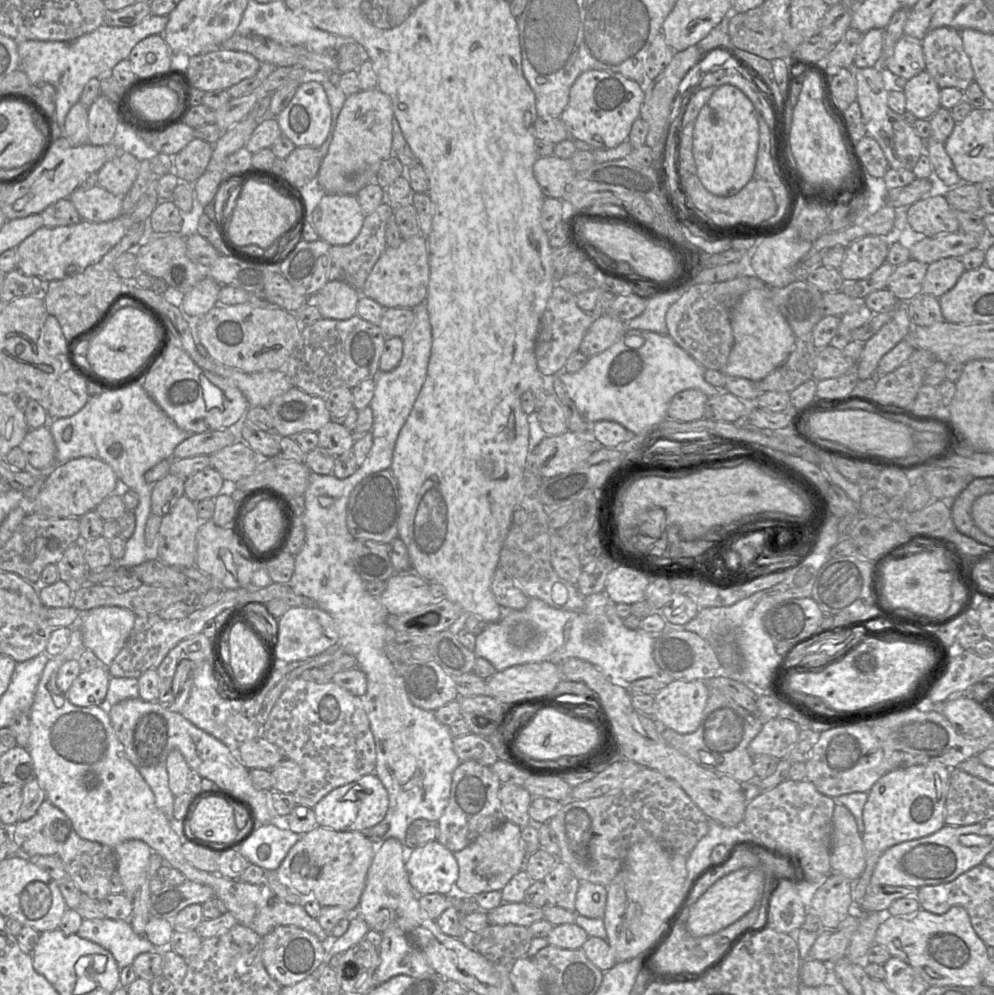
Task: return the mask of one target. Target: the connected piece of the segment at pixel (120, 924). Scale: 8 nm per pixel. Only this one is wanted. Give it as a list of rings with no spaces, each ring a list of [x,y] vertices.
[[[83,919],[76,934],[108,950],[120,970],[131,965],[134,959],[142,953],[151,952],[163,955],[167,951],[172,951],[170,942],[157,946],[152,944],[145,935],[136,934],[128,920]]]

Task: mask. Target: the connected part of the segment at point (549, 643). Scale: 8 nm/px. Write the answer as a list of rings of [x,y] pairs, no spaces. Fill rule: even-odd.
[[[603,591],[586,596],[581,611],[562,610],[535,598],[530,599],[522,610],[504,611],[503,617],[498,622],[488,623],[485,630],[477,636],[474,652],[477,657],[488,660],[496,671],[531,662],[559,664],[567,659],[577,658],[593,664],[617,683],[630,684],[641,678],[652,677],[668,685],[674,679],[660,670],[653,659],[654,643],[658,635],[660,634],[625,627],[623,619],[616,612],[616,604]]]

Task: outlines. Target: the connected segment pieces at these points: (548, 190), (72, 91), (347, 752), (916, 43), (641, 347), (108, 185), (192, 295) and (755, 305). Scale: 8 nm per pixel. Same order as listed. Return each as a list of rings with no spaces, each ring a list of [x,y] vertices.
[[[556,156],[538,158],[533,166],[534,176],[546,198],[562,199],[566,186],[576,176],[570,159]]]
[[[148,15],[131,27],[101,25],[96,30],[69,41],[18,41],[20,68],[26,73],[32,84],[48,83],[56,90],[56,108],[54,119],[51,117],[50,144],[61,136],[66,116],[72,106],[79,102],[86,84],[93,78],[103,79],[111,76],[112,69],[122,60],[128,59],[132,49],[143,39],[151,35],[163,35],[168,16]]]
[[[301,677],[292,681],[263,724],[261,737],[281,748],[285,758],[293,760],[303,769],[303,779],[292,793],[296,805],[313,808],[333,789],[375,771],[376,746],[362,700],[332,681],[315,683]]]
[[[903,35],[895,44],[885,67],[904,79],[915,77],[925,70],[921,40]]]
[[[627,330],[611,347],[590,357],[582,369],[575,373],[557,373],[569,397],[573,400],[581,416],[589,423],[609,420],[624,426],[632,434],[640,434],[667,419],[670,402],[678,393],[697,389],[708,397],[728,392],[709,384],[704,373],[706,369],[683,350],[669,335],[661,335],[645,330]]]
[[[120,152],[98,171],[98,186],[124,197],[132,188],[139,173],[140,161],[130,153]]]
[[[206,277],[184,294],[181,310],[187,317],[199,317],[218,305],[221,285]]]
[[[769,287],[747,291],[731,312],[734,345],[723,372],[727,376],[760,381],[781,366],[795,345],[794,333],[772,300]]]

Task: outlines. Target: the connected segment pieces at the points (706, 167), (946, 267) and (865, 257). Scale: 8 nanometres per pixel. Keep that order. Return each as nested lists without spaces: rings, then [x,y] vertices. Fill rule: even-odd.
[[[733,85],[718,87],[694,123],[693,157],[703,186],[721,197],[737,194],[753,177],[758,146],[758,113],[753,103]]]
[[[958,257],[942,258],[929,264],[922,281],[921,293],[939,298],[955,285],[964,271],[963,263]]]
[[[864,236],[846,247],[838,270],[846,283],[863,279],[886,261],[888,250],[885,236]]]

